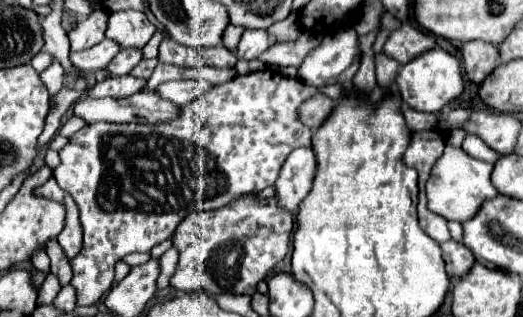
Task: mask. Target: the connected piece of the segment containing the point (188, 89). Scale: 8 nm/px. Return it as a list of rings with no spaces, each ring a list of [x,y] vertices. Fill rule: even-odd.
[[[175,80],[175,82],[163,82],[155,92],[163,100],[169,100],[171,104],[183,106],[183,104],[195,100],[207,88],[209,88],[209,84],[199,82],[199,80]]]

